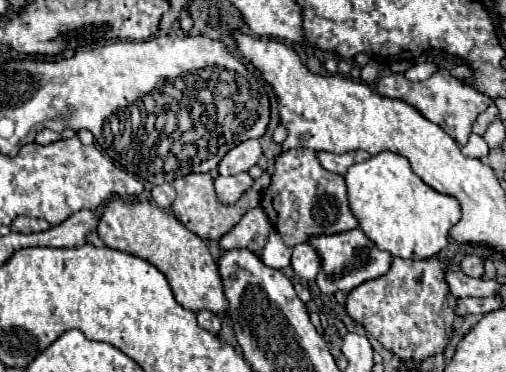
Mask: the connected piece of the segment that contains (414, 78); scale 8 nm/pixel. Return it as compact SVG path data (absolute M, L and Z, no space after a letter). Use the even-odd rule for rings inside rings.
M420 63L420 65L414 65L410 67L404 75L412 82L424 81L436 71L436 65L434 63Z

